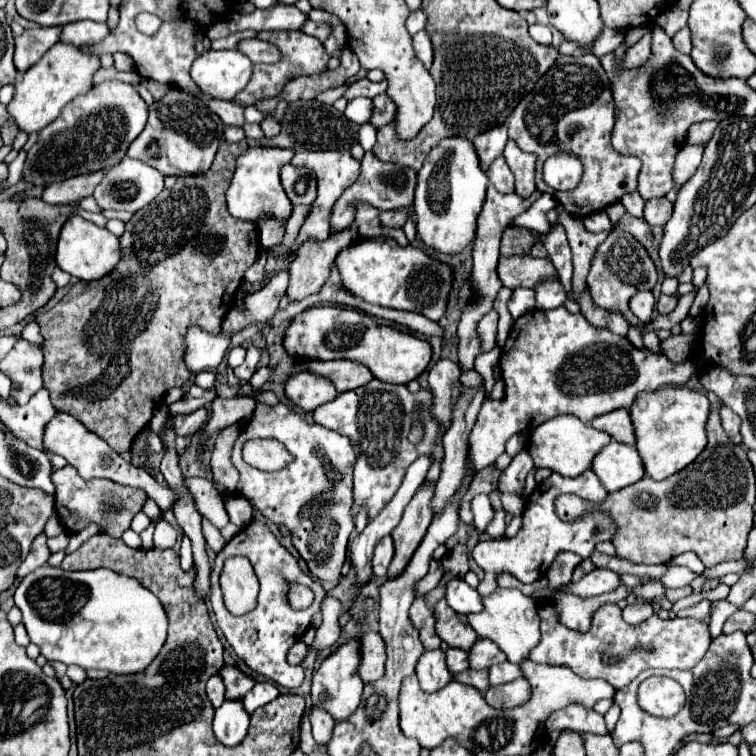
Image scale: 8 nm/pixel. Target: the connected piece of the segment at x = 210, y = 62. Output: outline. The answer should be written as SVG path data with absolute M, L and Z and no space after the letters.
M205 51L191 67L191 79L213 99L231 101L247 87L253 63L239 51Z

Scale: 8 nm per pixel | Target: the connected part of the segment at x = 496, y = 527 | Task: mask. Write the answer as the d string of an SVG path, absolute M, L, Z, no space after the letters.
M495 509L495 517L493 521L487 525L487 531L485 531L489 537L503 537L505 533L505 511L503 509Z

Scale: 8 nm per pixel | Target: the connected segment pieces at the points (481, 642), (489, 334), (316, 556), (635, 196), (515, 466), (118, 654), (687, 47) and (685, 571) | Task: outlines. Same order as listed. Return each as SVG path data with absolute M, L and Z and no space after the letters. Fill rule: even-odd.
M477 639L469 651L471 669L489 669L495 663L503 663L507 657L489 639Z
M489 311L481 321L479 321L479 339L483 343L483 353L491 351L495 347L495 337L497 337L497 313Z
M283 403L275 407L261 405L255 407L255 419L243 427L233 447L233 465L241 475L237 491L243 493L243 497L251 499L267 519L271 519L277 525L283 523L289 527L295 549L305 559L309 571L317 579L337 583L347 557L347 539L353 531L353 519L349 515L349 509L353 491L355 453L349 439L321 425L309 425L301 421L301 417L287 409ZM289 419L299 421L291 427ZM253 437L279 439L293 455L293 461L277 473L259 471L247 465L241 457L241 447L247 439Z
M637 190L631 193L626 193L621 198L620 202L631 215L638 218L643 217L645 201Z
M521 451L517 457L513 457L511 465L501 473L499 491L513 493L513 495L525 499L525 477L531 467L533 467L533 461L531 461L529 453Z
M43 565L21 579L15 589L15 605L23 613L23 625L31 643L41 649L47 661L79 665L83 669L105 669L109 673L139 673L161 651L167 635L167 615L159 599L139 581L111 569L63 571L61 567Z
M685 27L683 31L679 31L675 37L673 37L673 45L675 49L679 49L681 53L691 53L691 31L689 27Z
M673 565L668 568L659 582L668 588L679 588L690 585L696 576L697 574L684 566Z

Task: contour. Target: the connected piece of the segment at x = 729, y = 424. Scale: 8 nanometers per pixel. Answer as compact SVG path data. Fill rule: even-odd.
M721 407L719 415L721 415L721 425L723 425L723 429L727 431L727 435L731 437L731 441L733 441L733 443L741 443L741 433L739 433L741 419L739 419L733 411L729 411L727 407Z

